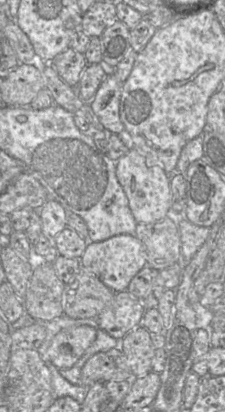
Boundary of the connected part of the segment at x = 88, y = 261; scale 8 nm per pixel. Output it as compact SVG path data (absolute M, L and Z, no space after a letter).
M120 234L88 243L80 257L83 269L116 292L127 291L133 277L146 267L146 252L135 235Z

